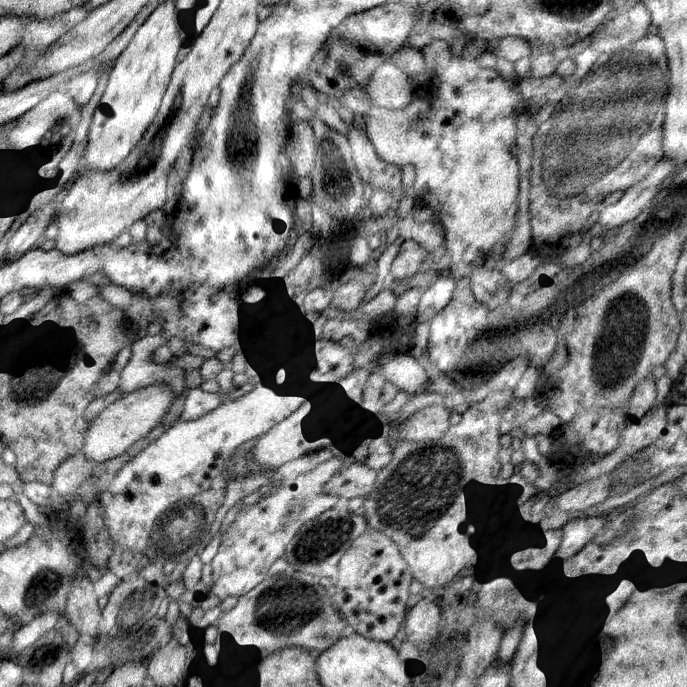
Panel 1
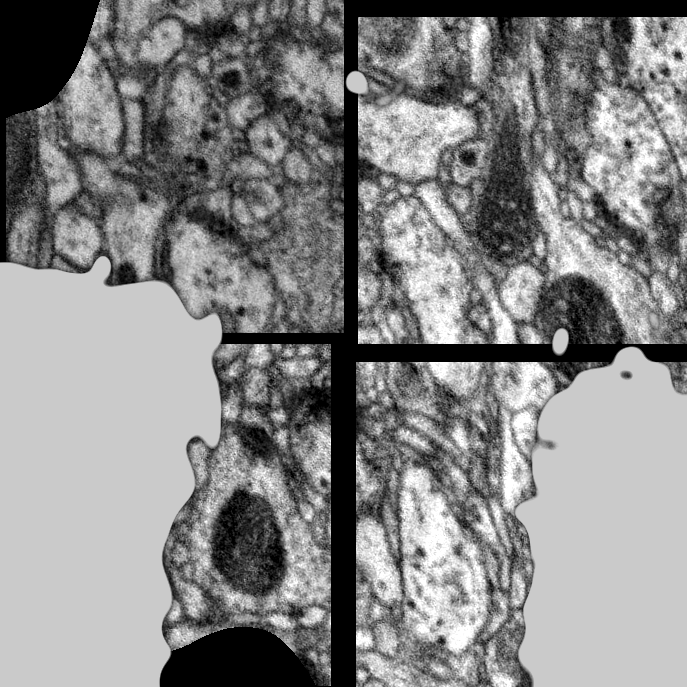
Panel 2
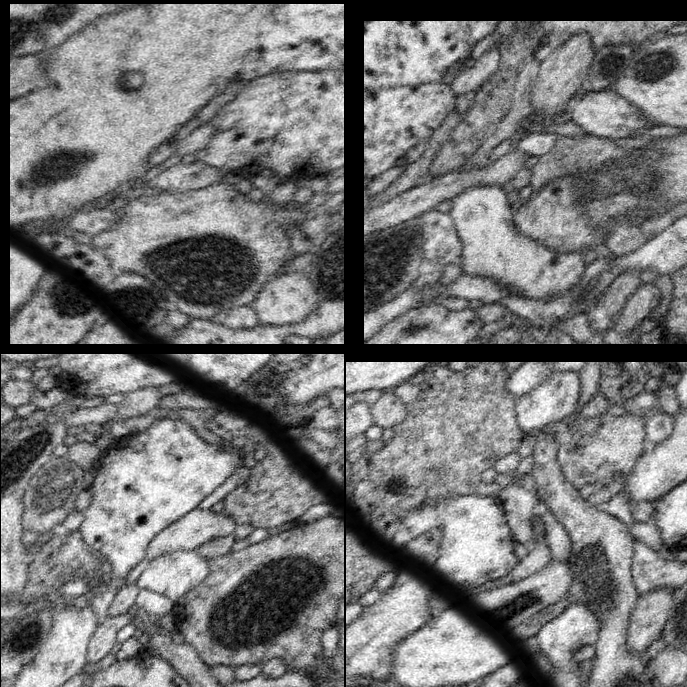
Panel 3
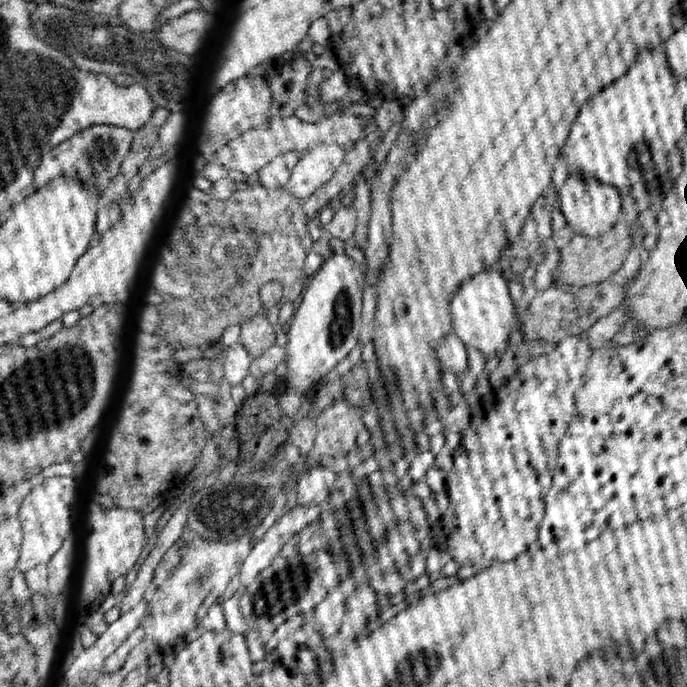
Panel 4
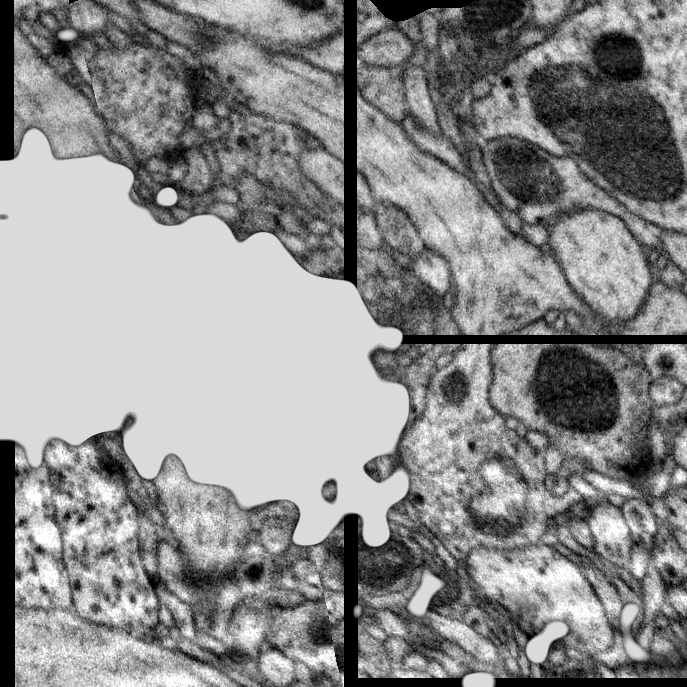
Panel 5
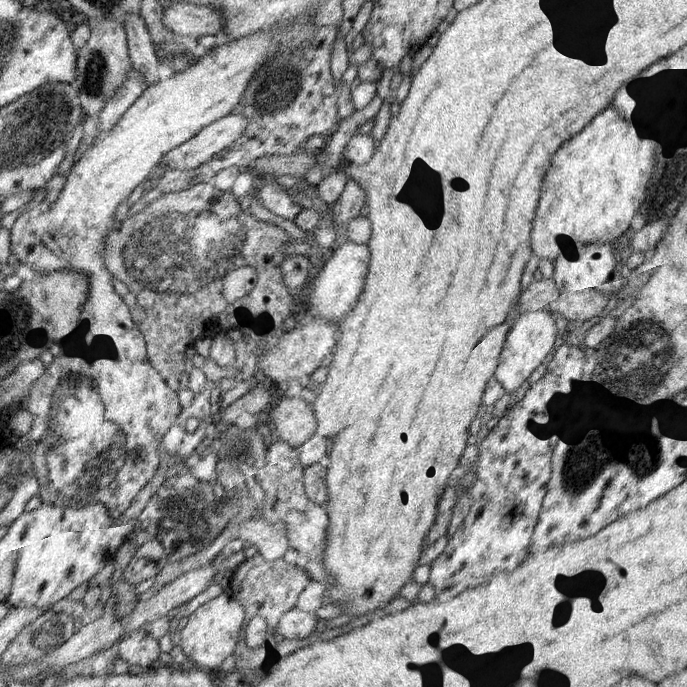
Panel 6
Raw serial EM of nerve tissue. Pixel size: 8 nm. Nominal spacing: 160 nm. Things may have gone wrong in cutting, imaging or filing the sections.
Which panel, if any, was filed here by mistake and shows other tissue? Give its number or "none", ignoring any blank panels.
none

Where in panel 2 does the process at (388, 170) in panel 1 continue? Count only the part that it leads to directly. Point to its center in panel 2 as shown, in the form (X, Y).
(243, 167)

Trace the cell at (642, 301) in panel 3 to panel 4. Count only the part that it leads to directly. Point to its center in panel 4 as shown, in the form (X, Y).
(248, 155)

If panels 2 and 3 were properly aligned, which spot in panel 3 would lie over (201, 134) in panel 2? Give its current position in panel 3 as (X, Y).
(593, 445)

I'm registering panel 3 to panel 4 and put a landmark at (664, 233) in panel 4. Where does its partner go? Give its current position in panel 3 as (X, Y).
(574, 34)

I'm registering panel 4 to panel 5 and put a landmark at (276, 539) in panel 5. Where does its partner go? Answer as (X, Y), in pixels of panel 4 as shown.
(312, 498)

